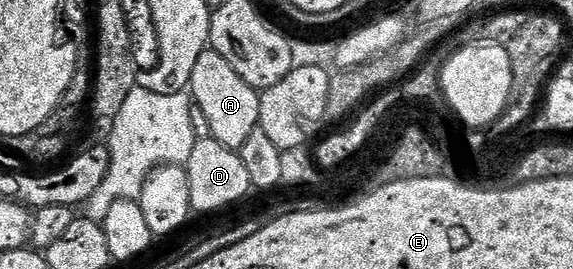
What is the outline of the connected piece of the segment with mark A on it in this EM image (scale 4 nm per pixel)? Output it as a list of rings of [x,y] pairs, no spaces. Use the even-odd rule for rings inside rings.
[[[206,49],[198,62],[194,64],[194,73],[190,84],[190,95],[194,103],[202,109],[209,122],[211,138],[218,140],[222,145],[238,149],[254,133],[260,125],[260,97],[261,92],[255,91],[234,69],[226,57],[217,51]]]

